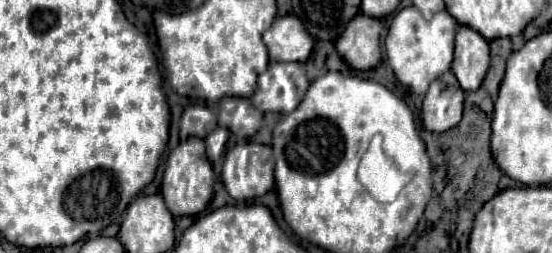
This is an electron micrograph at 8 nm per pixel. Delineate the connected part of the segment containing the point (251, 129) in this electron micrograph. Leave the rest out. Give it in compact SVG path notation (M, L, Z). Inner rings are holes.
M224 97L218 107L218 125L226 127L238 137L252 137L262 123L262 111L258 111L250 99Z

